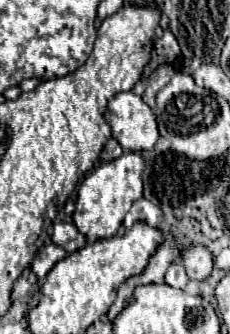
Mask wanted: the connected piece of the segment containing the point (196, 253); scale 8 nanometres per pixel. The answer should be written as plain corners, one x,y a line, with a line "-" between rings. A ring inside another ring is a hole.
192,246
188,252
184,252
184,268
188,272
190,280
206,280
212,272
212,254
202,246

